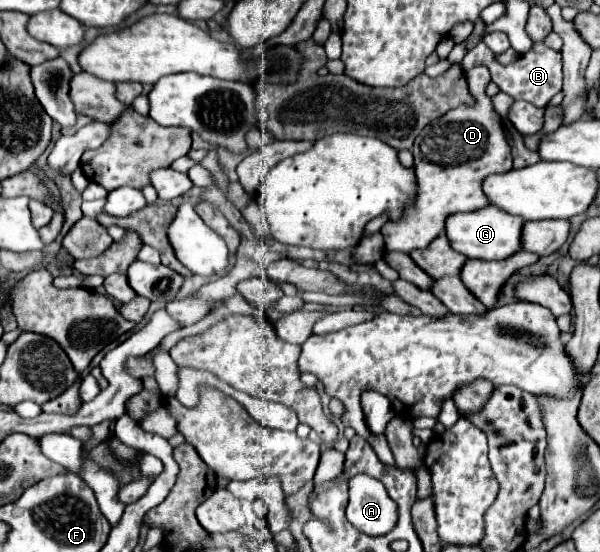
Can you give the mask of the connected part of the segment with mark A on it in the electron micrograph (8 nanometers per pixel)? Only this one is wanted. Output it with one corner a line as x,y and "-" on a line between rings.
358,474
350,482
346,518
354,528
368,536
384,536
398,522
398,506
376,478

